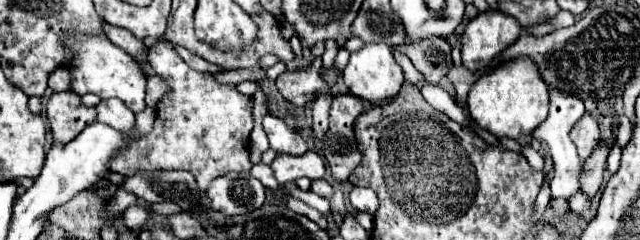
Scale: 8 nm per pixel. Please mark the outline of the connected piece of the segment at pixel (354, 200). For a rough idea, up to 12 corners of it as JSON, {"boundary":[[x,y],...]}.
{"boundary":[[353,187],[349,199],[357,211],[375,215],[375,191]]}

